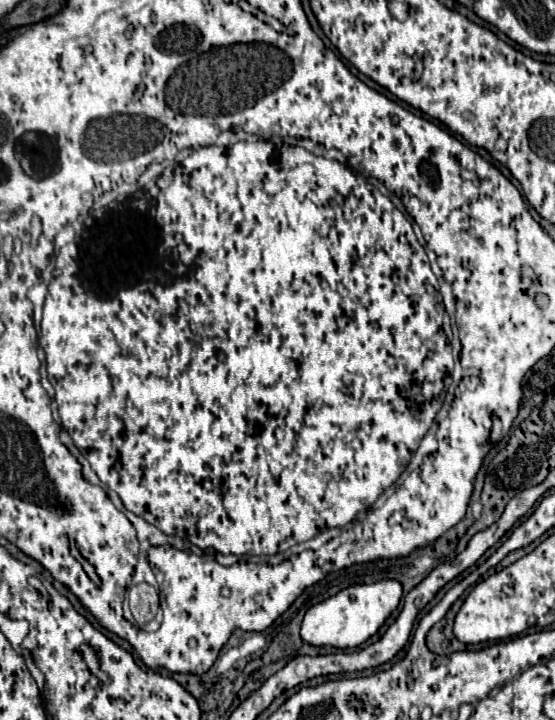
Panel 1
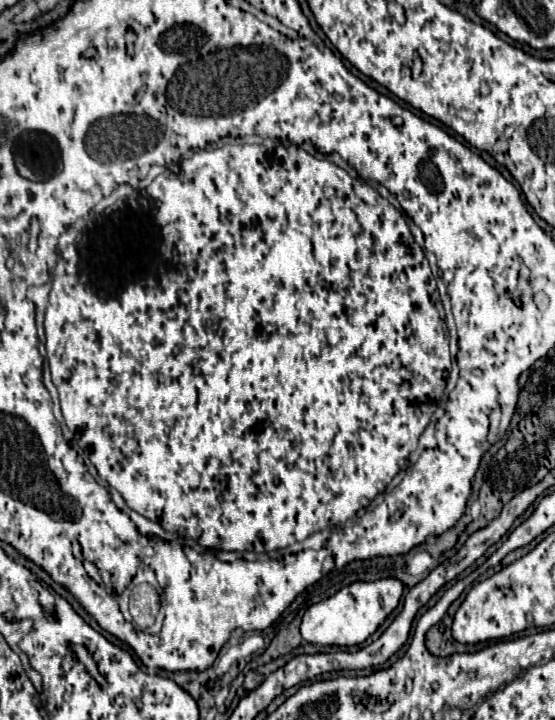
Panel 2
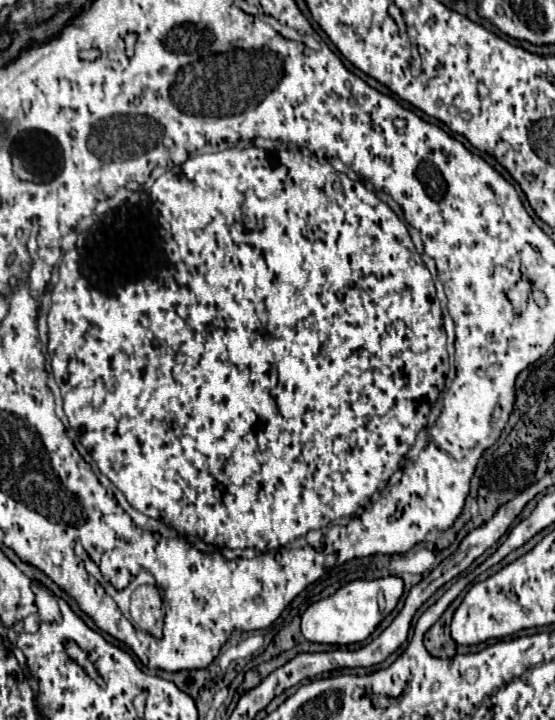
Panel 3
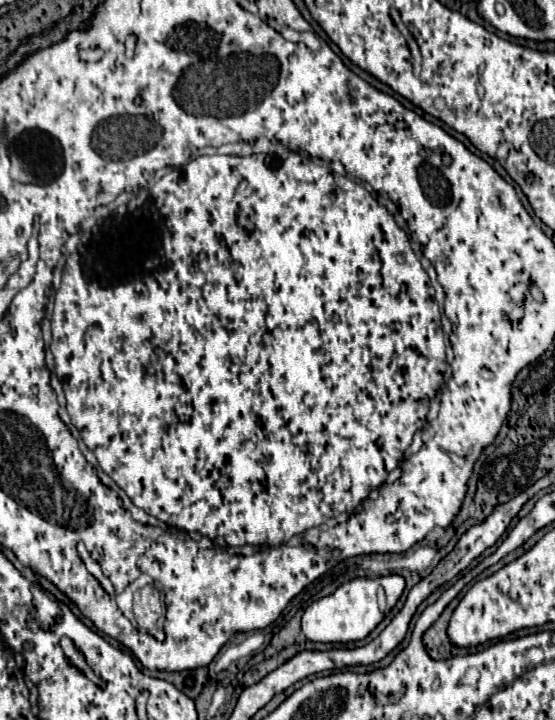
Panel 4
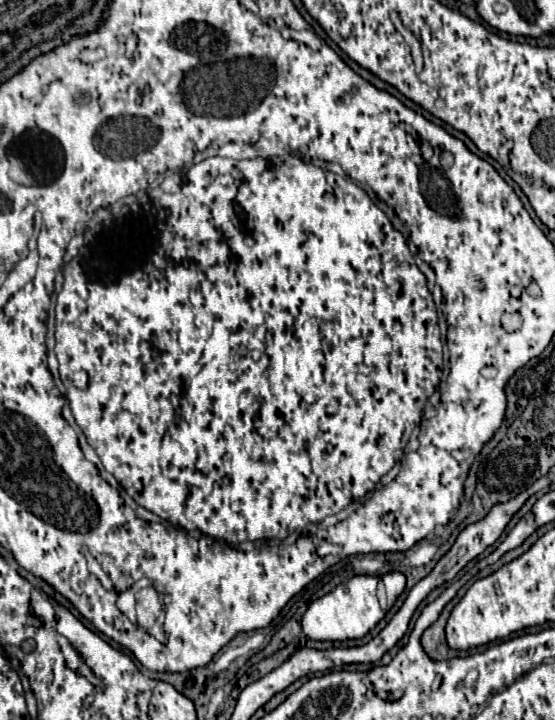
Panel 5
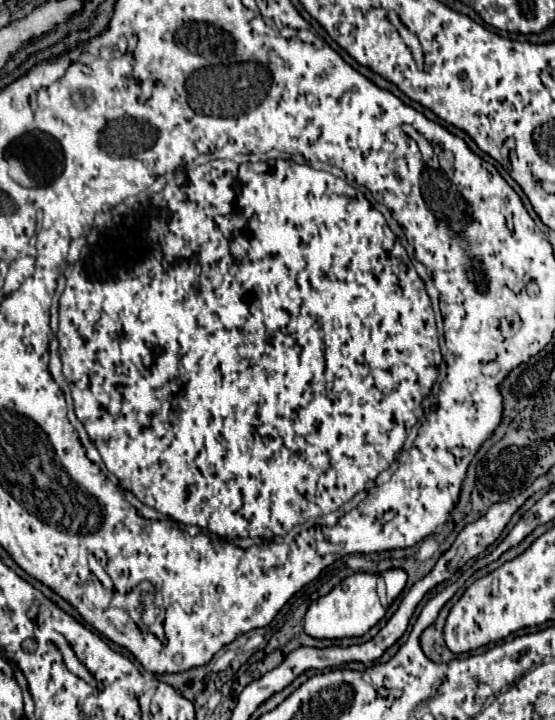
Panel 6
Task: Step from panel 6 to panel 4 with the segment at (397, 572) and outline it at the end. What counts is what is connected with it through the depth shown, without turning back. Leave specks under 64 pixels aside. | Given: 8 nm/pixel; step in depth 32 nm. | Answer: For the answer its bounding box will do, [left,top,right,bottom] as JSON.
[302,574,404,642]

